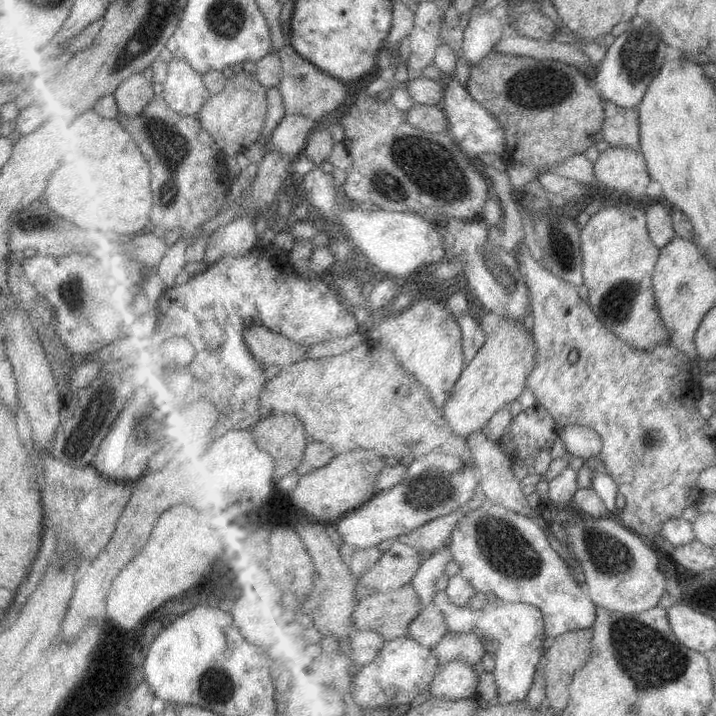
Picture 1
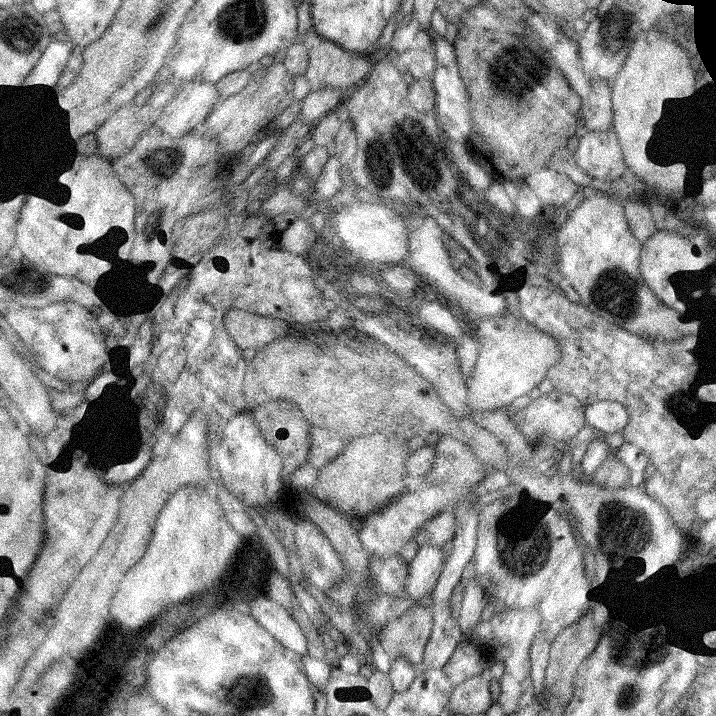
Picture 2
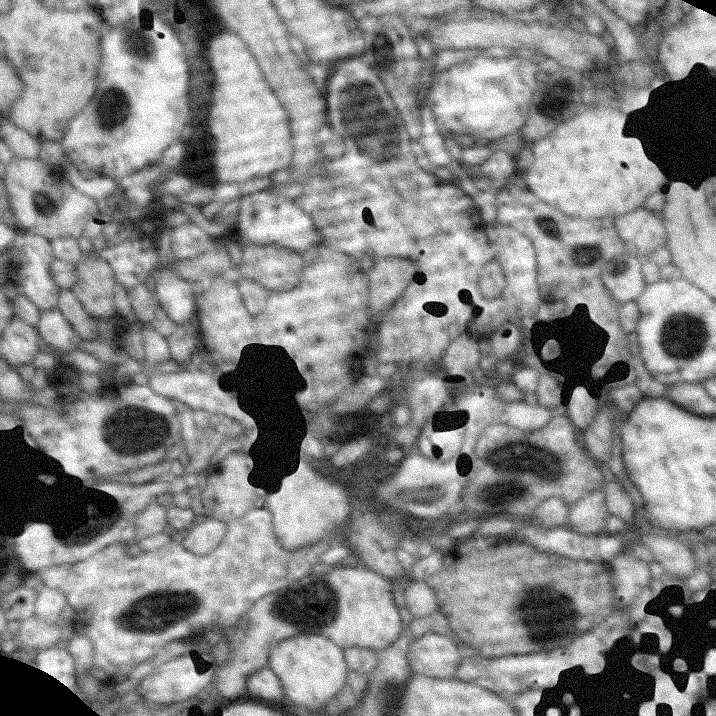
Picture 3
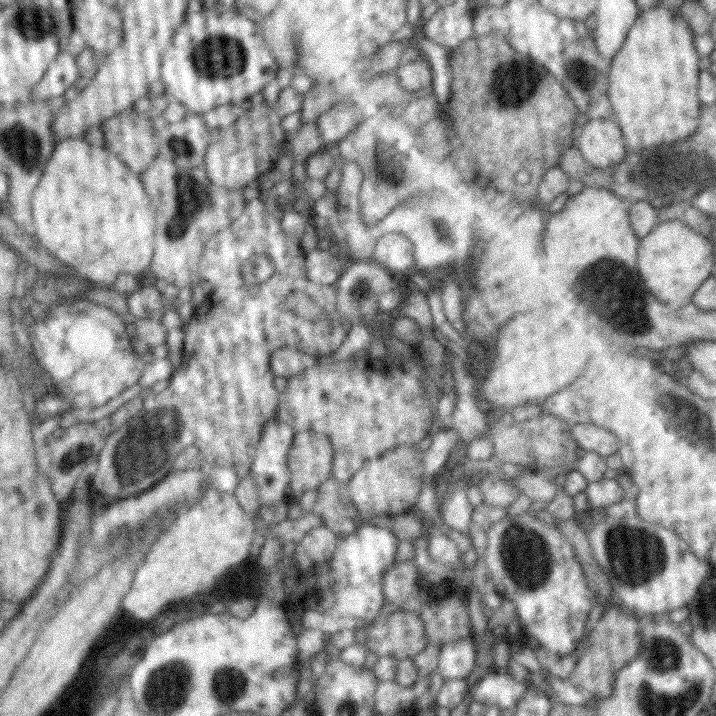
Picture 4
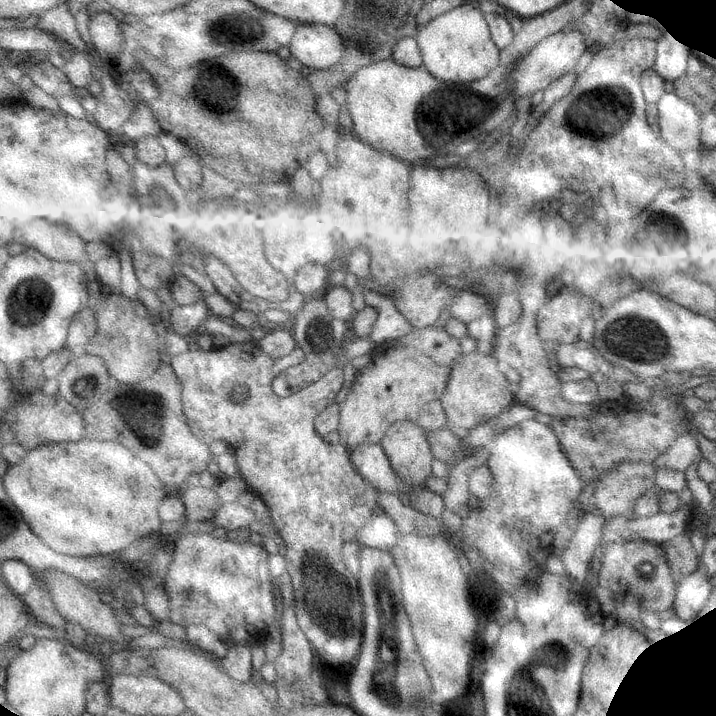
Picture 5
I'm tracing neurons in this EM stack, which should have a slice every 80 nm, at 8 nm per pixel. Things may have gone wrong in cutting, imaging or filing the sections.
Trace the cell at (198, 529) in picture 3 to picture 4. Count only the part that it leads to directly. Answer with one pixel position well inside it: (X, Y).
(592, 439)

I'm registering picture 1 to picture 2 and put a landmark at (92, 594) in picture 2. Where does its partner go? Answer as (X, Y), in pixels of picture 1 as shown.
(97, 590)

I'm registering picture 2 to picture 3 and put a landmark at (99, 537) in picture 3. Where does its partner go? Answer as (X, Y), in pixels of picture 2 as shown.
(640, 505)

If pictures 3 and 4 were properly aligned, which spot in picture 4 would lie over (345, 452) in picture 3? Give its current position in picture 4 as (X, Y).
(442, 343)

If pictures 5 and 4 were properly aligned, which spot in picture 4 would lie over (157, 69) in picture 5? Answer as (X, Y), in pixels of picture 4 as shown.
(498, 35)

